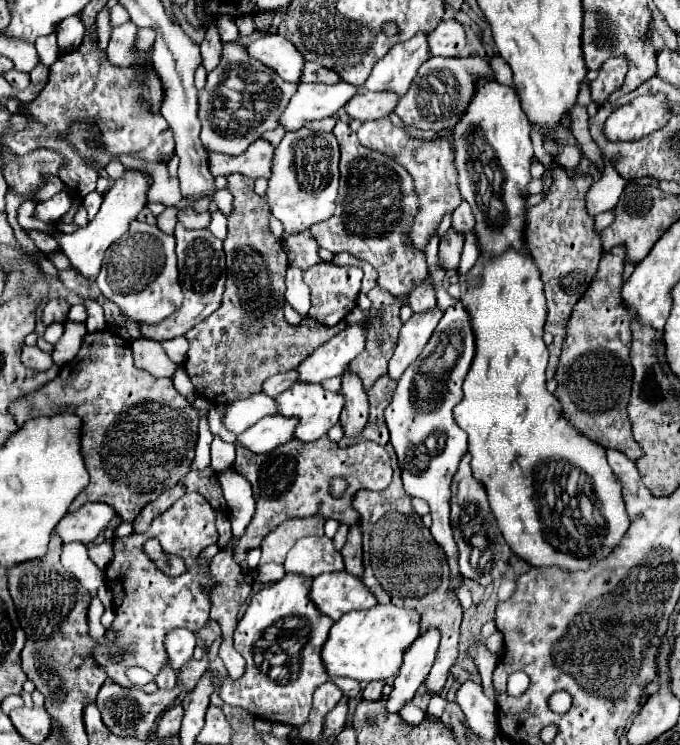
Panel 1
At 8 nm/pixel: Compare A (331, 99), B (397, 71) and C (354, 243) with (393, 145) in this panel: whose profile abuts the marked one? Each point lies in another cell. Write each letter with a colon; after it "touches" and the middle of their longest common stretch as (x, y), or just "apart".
A: apart
B: apart
C: touches (412, 183)

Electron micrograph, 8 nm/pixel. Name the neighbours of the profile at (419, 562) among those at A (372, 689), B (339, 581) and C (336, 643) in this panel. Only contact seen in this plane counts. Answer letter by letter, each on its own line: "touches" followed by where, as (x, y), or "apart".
A: apart
B: touches (369, 590)
C: touches (405, 608)

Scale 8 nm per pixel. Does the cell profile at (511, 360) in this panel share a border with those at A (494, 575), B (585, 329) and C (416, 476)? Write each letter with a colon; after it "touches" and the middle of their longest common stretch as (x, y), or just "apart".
A: touches (489, 504)
B: touches (575, 427)
C: touches (466, 375)

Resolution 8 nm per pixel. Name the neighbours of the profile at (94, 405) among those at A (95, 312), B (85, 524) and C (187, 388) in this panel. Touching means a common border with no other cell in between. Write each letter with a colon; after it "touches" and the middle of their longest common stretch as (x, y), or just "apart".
A: touches (96, 331)
B: touches (96, 502)
C: touches (180, 392)

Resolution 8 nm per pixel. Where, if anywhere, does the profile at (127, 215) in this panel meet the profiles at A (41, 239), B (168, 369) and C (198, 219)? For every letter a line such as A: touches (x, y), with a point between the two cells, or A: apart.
A: touches (57, 242)
B: apart
C: apart

